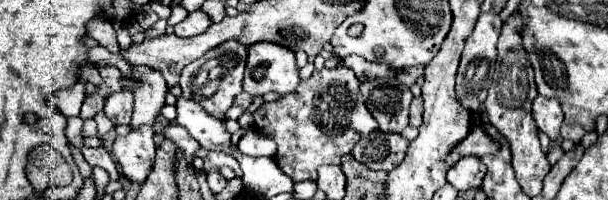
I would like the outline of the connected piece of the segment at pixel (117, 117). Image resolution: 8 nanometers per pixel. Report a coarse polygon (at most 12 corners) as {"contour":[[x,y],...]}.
{"contour":[[132,91],[106,97],[104,113],[114,125],[130,125]]}

